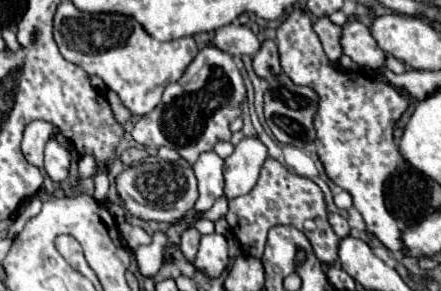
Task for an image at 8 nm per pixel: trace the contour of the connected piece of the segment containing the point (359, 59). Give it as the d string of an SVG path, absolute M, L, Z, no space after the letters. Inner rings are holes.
M348 20L344 24L342 50L358 66L366 66L372 70L382 70L386 66L386 54L378 50L378 44L374 44L368 26L364 26L358 20Z

